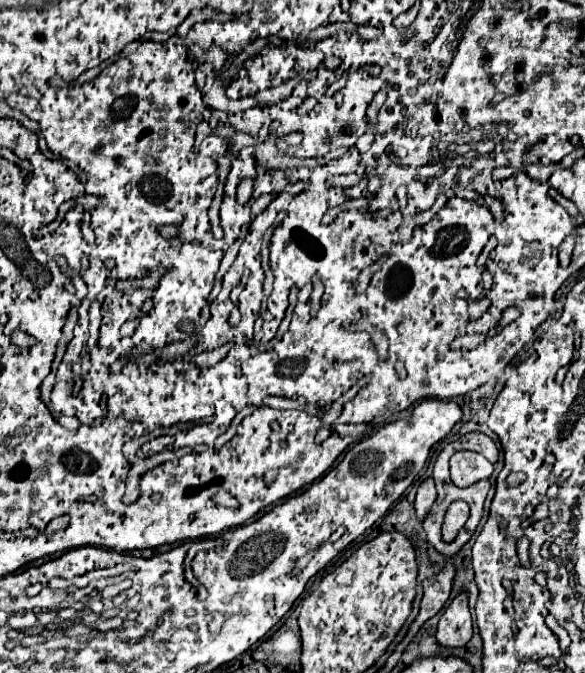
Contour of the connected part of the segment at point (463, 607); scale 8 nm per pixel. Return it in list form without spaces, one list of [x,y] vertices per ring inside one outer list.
[[[458,594],[444,610],[438,622],[436,640],[446,648],[464,648],[472,638],[472,618],[468,610],[468,596]]]

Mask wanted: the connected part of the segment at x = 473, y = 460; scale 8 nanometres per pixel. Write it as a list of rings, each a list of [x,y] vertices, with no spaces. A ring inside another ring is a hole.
[[[456,452],[452,456],[452,482],[466,488],[482,478],[490,478],[492,464],[476,452]]]

